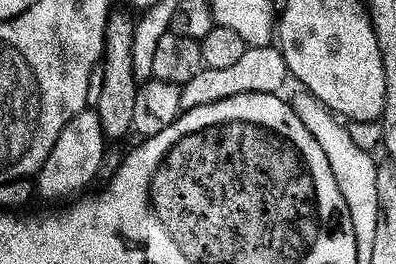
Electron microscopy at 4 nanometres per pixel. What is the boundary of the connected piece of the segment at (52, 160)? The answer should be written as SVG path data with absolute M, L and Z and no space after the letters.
M87 108L76 112L64 128L60 128L60 136L56 136L56 144L52 144L52 152L44 160L44 164L36 175L36 194L40 198L73 199L87 189L86 185L98 174L102 161L106 158L108 139L100 128L100 116L97 109Z

